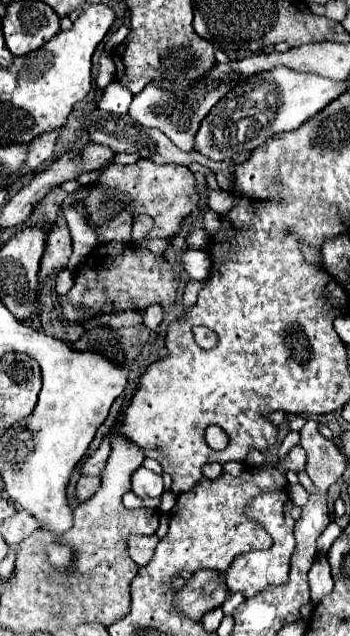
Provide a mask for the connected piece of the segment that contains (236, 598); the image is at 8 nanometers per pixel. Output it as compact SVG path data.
M232 593L232 595L222 603L222 611L224 611L226 615L232 615L232 611L234 611L242 601L244 601L244 595L242 595L242 593Z

